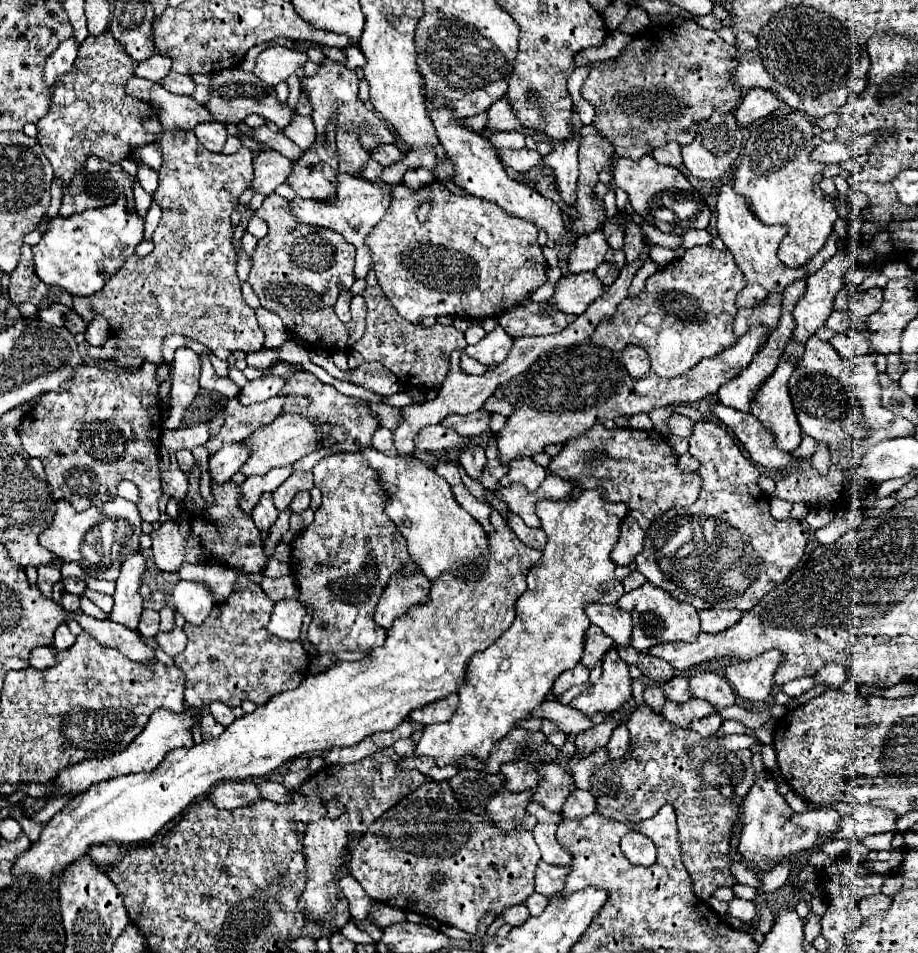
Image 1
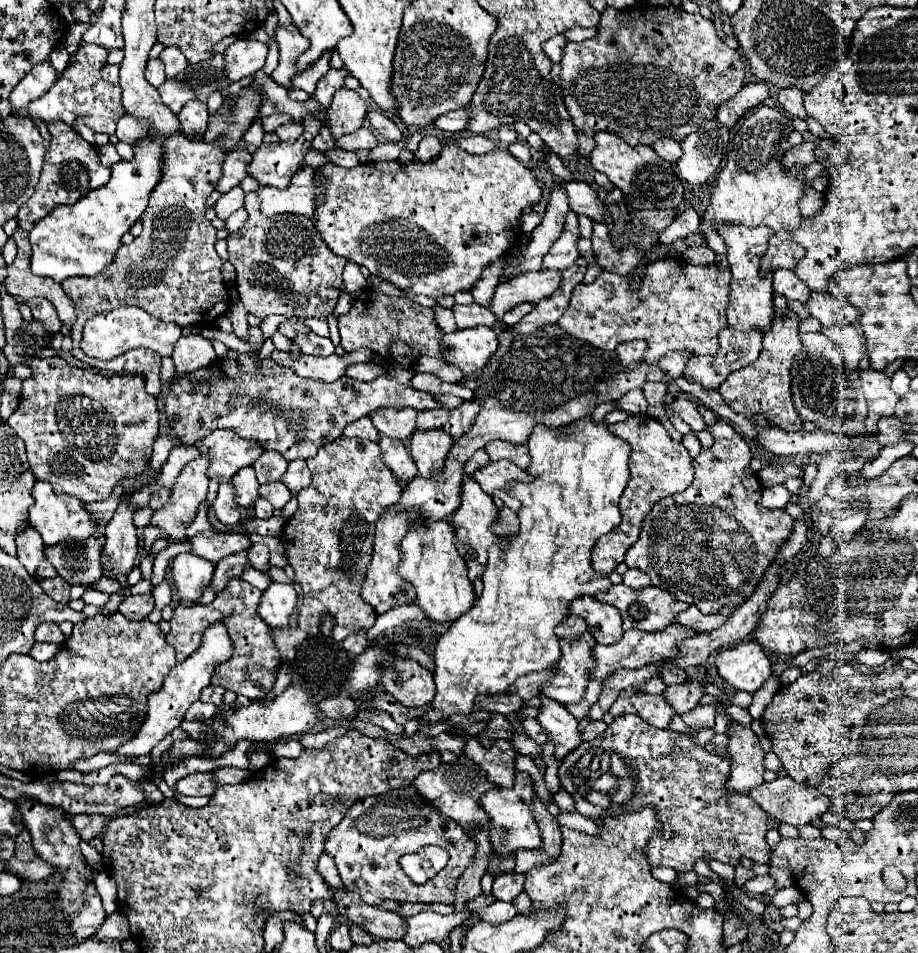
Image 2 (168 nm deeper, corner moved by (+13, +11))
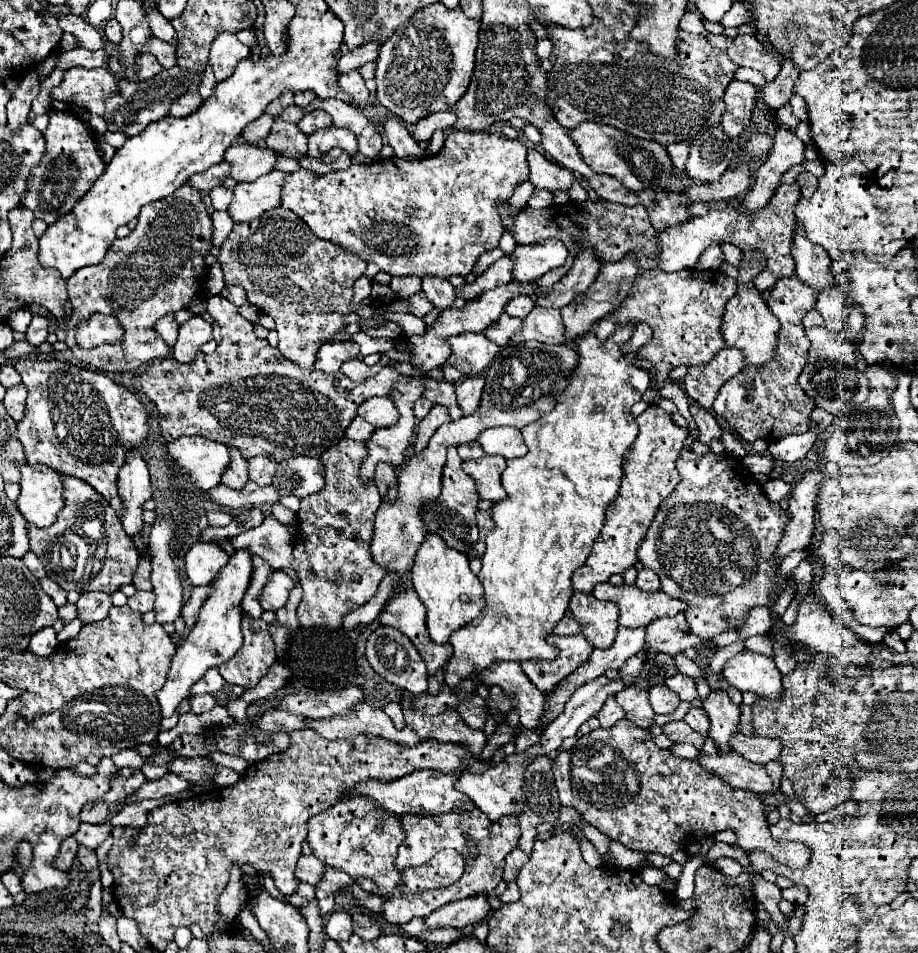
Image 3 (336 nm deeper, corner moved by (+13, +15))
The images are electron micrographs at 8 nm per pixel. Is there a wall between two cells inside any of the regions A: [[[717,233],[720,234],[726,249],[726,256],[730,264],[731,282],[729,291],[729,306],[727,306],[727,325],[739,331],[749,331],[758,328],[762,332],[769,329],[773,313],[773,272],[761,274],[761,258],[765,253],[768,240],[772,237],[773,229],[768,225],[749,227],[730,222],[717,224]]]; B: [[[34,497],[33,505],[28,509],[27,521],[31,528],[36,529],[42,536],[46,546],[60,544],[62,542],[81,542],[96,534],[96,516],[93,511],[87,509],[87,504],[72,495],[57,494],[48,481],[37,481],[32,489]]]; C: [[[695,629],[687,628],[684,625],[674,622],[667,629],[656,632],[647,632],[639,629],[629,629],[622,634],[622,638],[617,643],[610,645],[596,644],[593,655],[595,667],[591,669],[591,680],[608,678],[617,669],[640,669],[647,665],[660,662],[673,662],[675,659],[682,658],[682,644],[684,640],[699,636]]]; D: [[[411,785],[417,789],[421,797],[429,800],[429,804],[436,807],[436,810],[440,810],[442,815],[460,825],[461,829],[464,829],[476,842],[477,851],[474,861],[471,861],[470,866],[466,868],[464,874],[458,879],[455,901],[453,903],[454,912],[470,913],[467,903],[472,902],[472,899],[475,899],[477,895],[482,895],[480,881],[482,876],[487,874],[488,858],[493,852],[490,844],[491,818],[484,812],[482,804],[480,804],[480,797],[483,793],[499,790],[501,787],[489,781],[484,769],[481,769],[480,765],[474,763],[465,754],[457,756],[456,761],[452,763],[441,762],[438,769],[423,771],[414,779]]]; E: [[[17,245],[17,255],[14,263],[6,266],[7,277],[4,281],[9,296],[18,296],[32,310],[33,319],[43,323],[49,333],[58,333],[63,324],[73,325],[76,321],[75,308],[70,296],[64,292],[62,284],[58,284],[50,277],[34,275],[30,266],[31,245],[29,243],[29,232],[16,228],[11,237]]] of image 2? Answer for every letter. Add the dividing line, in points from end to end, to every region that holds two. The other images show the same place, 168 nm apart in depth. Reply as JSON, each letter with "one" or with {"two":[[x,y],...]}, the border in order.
{"A":"one","B":"one","C":"one","D":"one","E":{"two":[[24,301],[32,297],[46,298],[53,305],[58,318],[63,323]]}}

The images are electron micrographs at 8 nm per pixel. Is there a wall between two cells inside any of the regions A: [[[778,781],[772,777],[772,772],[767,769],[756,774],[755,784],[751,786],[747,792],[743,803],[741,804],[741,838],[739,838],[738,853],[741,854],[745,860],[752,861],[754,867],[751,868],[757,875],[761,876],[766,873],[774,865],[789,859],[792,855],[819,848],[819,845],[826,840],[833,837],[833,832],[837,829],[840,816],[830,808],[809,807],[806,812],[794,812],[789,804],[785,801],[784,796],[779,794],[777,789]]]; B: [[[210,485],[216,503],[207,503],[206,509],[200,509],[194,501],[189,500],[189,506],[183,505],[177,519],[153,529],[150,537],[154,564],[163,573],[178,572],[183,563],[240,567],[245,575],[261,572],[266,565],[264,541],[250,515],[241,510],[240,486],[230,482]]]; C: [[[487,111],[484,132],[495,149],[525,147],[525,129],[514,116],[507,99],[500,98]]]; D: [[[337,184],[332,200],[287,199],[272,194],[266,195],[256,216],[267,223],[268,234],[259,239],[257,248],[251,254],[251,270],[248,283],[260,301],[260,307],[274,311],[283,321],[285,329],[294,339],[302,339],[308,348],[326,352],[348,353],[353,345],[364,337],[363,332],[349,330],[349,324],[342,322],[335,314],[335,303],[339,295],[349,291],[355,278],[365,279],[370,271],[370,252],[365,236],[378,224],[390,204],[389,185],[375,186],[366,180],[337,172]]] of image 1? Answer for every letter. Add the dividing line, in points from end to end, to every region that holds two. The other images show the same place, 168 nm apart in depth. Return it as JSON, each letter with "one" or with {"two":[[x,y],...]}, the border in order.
{"A":"one","B":"one","C":{"two":[[524,132],[503,130],[487,134]]},"D":{"two":[[289,201],[289,213],[298,222],[329,227],[352,245],[355,249],[355,277]]}}

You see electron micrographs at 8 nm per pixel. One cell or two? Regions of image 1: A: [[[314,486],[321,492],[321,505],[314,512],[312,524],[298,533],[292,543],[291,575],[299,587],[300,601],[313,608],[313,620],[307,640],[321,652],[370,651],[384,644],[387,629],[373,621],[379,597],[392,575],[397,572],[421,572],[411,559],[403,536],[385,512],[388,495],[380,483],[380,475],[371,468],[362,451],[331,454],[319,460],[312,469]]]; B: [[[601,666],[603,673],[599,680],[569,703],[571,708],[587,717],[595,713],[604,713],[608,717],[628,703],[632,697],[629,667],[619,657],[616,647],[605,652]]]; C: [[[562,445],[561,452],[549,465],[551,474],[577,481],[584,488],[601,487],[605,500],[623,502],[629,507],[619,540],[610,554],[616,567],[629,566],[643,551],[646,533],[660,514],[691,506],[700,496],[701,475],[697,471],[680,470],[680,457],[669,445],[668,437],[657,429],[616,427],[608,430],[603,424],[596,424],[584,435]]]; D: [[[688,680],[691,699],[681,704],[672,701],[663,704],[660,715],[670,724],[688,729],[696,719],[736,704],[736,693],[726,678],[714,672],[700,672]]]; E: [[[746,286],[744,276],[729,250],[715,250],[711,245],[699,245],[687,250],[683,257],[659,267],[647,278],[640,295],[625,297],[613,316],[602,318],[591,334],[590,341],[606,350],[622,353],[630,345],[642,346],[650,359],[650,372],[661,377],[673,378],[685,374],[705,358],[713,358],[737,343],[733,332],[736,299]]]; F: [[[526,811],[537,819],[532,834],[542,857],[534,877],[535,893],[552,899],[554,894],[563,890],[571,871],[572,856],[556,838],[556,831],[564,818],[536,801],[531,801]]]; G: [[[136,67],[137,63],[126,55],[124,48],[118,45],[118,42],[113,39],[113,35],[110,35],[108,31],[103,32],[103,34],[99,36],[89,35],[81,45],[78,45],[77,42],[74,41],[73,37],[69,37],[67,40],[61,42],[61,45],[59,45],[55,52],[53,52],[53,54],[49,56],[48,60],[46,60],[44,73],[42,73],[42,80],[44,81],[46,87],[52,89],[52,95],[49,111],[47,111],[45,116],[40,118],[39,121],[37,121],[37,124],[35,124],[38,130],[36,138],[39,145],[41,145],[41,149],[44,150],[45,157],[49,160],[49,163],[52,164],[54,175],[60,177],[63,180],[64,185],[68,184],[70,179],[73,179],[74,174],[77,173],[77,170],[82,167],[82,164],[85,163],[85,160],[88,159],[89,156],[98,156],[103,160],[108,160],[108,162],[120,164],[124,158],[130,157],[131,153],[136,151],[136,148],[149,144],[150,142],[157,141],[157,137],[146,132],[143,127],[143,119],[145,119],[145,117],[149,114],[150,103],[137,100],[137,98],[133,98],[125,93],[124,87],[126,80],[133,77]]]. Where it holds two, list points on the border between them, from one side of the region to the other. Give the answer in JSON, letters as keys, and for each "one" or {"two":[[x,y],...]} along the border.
{"A":"one","B":"one","C":"one","D":{"two":[[691,697],[704,699],[714,710]]},"E":"one","F":{"two":[[542,861],[553,865],[569,865]]},"G":{"two":[[79,45],[73,62],[73,68],[53,85],[53,89]]}}

